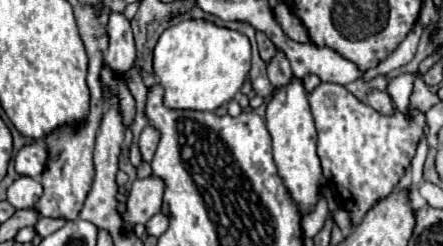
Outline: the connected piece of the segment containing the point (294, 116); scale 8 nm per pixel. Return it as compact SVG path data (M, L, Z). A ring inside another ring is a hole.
M291 78L287 86L273 90L265 110L265 124L273 138L273 156L279 168L279 176L283 178L283 184L287 186L295 204L299 206L301 214L307 214L315 206L319 198L317 186L321 180L321 166L317 156L317 132L315 132L315 122L309 110L307 96L309 94L303 86L303 80Z

